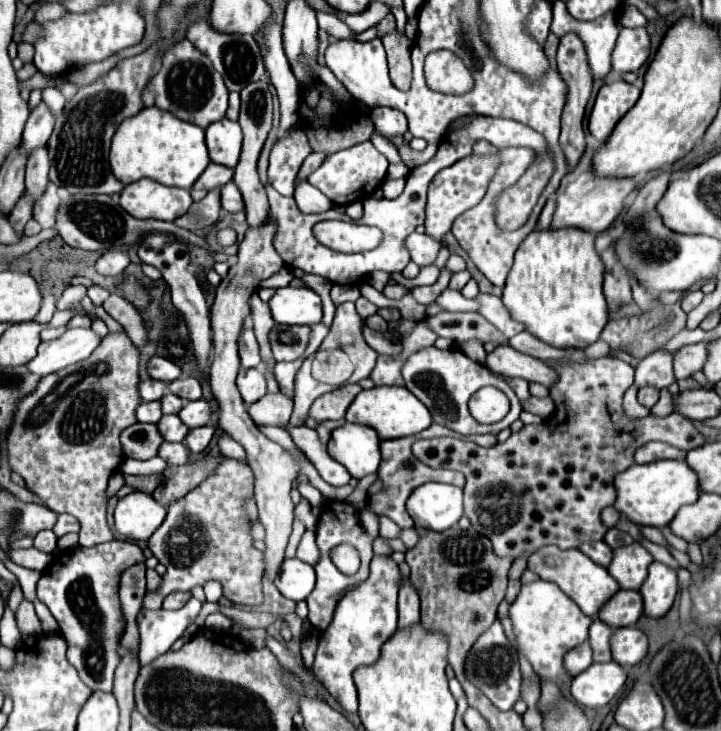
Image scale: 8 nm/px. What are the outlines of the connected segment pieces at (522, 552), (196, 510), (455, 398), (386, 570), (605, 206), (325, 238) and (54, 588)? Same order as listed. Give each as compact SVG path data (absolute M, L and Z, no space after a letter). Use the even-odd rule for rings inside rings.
M597 358L589 362L569 362L557 364L557 382L549 388L549 396L555 404L555 414L541 422L523 426L521 432L511 434L505 442L491 448L481 448L473 442L457 438L431 438L417 440L411 450L417 460L431 468L457 470L465 476L465 516L471 520L471 526L491 538L493 552L499 558L529 558L541 546L555 544L559 548L579 548L583 542L603 540L607 528L601 522L601 510L611 506L615 500L613 478L617 472L627 470L633 464L633 454L639 446L661 440L685 452L703 446L705 436L693 426L685 416L671 412L669 416L645 416L629 418L623 412L621 400L634 382L635 370L619 358Z
M227 458L213 476L183 498L171 502L163 524L149 538L149 548L153 556L167 566L167 574L157 592L145 594L143 608L157 610L167 594L205 586L209 580L217 580L223 586L223 596L233 604L259 606L263 602L261 578L265 560L263 552L253 546L251 526L255 520L245 512L245 502L249 498L253 498L253 476L249 466Z
M435 346L427 348L427 350L419 350L415 352L403 366L403 378L405 378L405 386L411 394L415 394L431 412L433 422L447 426L459 434L497 434L503 428L509 428L521 414L521 404L519 398L515 396L515 392L511 390L511 386L507 386L505 380L501 380L499 376L491 374L487 368L479 366L477 362L473 362L471 358L467 358L461 350L457 348L449 348L449 350L437 350ZM483 386L495 386L499 388L509 400L511 400L511 410L509 414L495 422L495 424L481 424L477 422L467 408L467 402L471 398L471 394Z
M373 556L369 578L337 604L333 622L321 634L313 670L323 680L327 692L339 700L345 712L357 712L357 692L353 670L361 664L373 664L379 658L381 646L397 630L397 592L401 570L391 556Z
M587 146L581 160L577 162L577 166L563 176L561 186L557 190L557 210L555 210L551 228L557 230L557 228L573 226L573 228L581 228L581 230L589 230L593 234L599 234L599 232L607 230L611 226L611 222L619 216L619 212L623 210L625 198L635 188L639 188L637 178L605 178L605 176L597 176L593 172L593 154L595 154L595 150Z
M341 220L317 222L313 226L313 234L323 246L339 252L373 250L383 240L383 232L375 226L363 226L363 224L341 222Z
M113 540L113 542L97 544L91 548L75 546L69 550L61 550L61 558L53 558L53 562L47 566L47 570L41 574L41 578L37 582L37 598L51 610L51 614L55 616L55 620L61 626L61 634L67 640L67 646L69 646L67 660L79 672L79 678L93 692L95 690L111 692L113 689L115 670L121 662L121 656L117 652L119 630L123 630L127 624L125 616L121 612L121 606L119 606L119 594L117 594L119 574L139 562L145 562L145 556L143 556L143 550L133 542Z

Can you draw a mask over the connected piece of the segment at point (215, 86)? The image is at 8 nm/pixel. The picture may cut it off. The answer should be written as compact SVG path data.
M187 38L165 50L161 70L151 78L147 90L155 96L157 108L175 114L175 118L179 120L193 122L201 128L207 128L209 124L225 118L229 92L223 84L223 78L213 68L211 60L203 52L199 52Z

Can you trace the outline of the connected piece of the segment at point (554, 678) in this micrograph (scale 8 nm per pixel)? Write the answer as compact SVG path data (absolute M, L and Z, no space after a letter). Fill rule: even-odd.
M535 580L521 586L517 600L509 608L509 618L513 622L513 632L517 636L519 648L531 662L533 670L557 686L567 682L569 678L563 670L563 656L587 640L593 618L585 616L579 606L559 590L557 584L545 580Z

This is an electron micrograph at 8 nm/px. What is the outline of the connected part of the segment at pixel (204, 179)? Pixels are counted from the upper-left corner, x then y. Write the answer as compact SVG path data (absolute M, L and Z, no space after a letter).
M211 162L211 164L205 168L205 172L197 178L197 182L193 184L193 188L195 188L195 190L201 190L201 188L213 190L213 188L225 186L225 184L231 182L231 180L233 180L233 170L231 170L231 168L219 166L219 164L213 164L213 162Z

